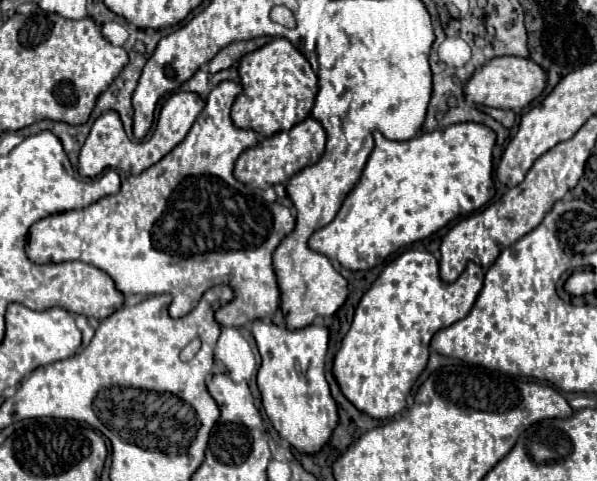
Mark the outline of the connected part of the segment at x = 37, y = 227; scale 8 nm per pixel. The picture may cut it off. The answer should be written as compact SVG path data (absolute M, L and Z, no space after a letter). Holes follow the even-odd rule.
M223 81L219 83L207 97L207 103L203 107L203 111L197 115L193 127L189 129L187 137L171 151L167 153L159 163L155 163L153 167L149 167L147 171L139 173L139 175L131 175L123 185L121 185L121 191L115 193L115 195L109 195L109 197L103 197L99 201L95 201L93 205L85 207L85 209L77 209L77 211L65 211L65 213L55 213L55 215L49 215L45 219L39 219L37 223L31 225L29 229L29 243L27 243L27 257L33 261L33 263L59 263L59 261L83 261L83 263L89 263L101 271L105 271L113 281L115 281L115 287L123 293L123 295L159 295L159 293L169 293L173 297L171 305L169 305L169 315L173 319L177 317L183 317L187 315L195 305L197 301L201 299L201 295L205 293L205 289L213 287L213 285L219 285L219 283L225 283L233 289L235 293L235 299L229 301L227 305L219 307L217 309L217 323L223 325L223 327L243 327L247 321L255 321L255 319L263 319L267 315L273 315L279 307L279 285L277 285L277 277L275 277L275 271L273 271L273 265L271 265L271 255L275 251L275 247L281 243L281 239L285 235L289 235L295 227L295 219L291 215L291 211L279 203L269 203L265 201L263 197L257 197L255 191L251 191L247 185L243 185L241 181L237 181L233 177L233 165L237 161L237 157L257 145L257 133L255 131L243 131L239 127L233 125L231 117L229 117L229 111L231 111L231 105L235 101L235 97L241 93L241 85L233 83L233 81ZM261 297L267 297L267 305L261 303L259 299Z

